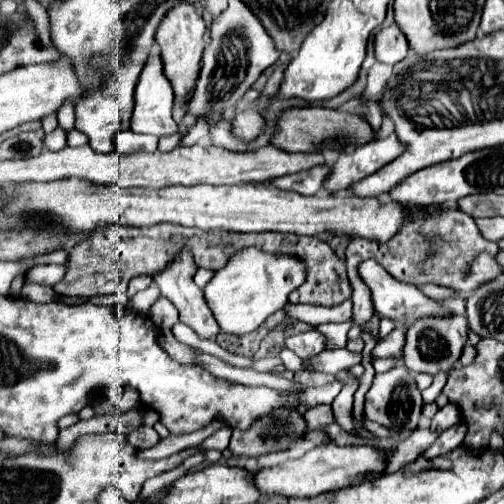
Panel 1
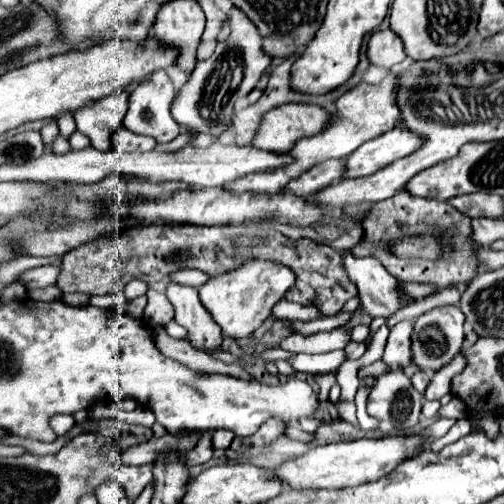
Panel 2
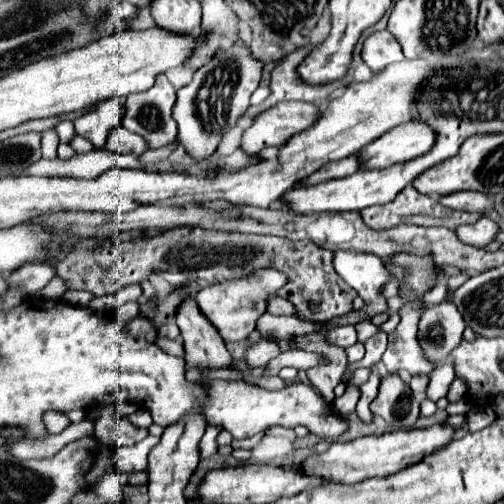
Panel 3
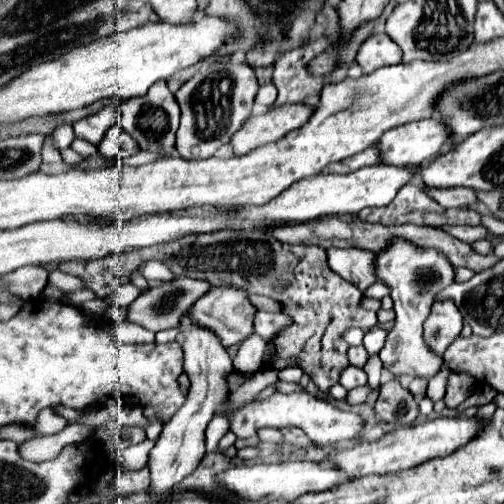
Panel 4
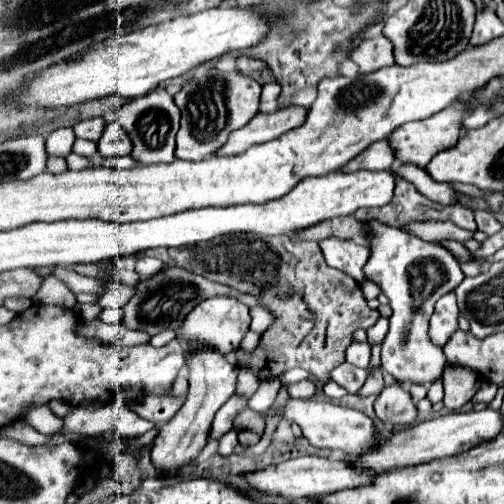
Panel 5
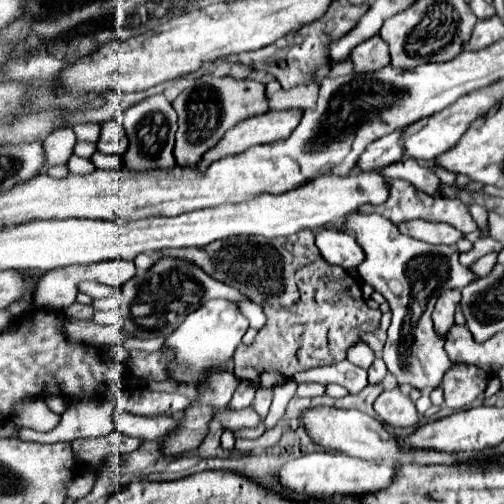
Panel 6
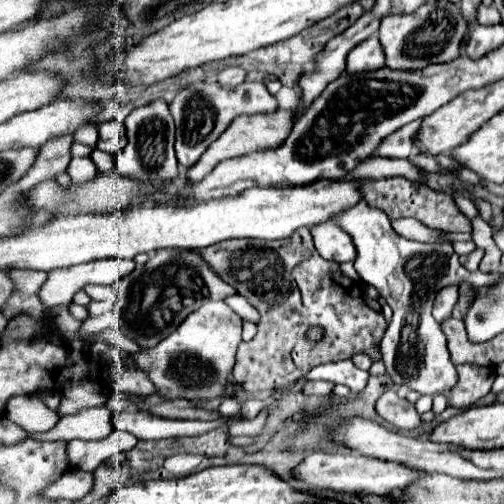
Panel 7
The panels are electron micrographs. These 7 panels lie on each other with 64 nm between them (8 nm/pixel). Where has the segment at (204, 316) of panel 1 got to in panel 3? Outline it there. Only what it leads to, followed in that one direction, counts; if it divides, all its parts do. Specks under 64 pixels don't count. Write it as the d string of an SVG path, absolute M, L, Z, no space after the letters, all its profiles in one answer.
M190 298L176 314L176 324L182 332L186 368L218 370L232 366L232 356L226 350L222 336L196 308L194 298Z

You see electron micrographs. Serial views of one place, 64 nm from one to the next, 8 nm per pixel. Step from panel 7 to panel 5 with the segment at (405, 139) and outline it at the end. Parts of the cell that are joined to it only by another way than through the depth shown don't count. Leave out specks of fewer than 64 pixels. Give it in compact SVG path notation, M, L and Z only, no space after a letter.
M388 138L378 140L376 144L370 144L360 156L352 158L342 172L356 172L356 170L390 170L396 162L396 156L392 156L392 146L388 144Z

